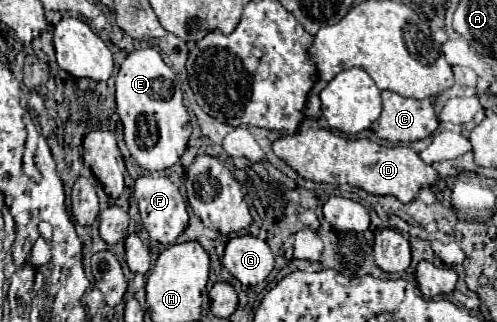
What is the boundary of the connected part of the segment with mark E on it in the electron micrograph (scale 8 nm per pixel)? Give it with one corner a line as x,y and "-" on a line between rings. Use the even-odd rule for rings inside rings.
153,47
137,49
127,55
115,79
117,113
125,131
125,145
143,171
163,171
173,167
183,155
191,127
183,105
183,91
175,85
175,75

